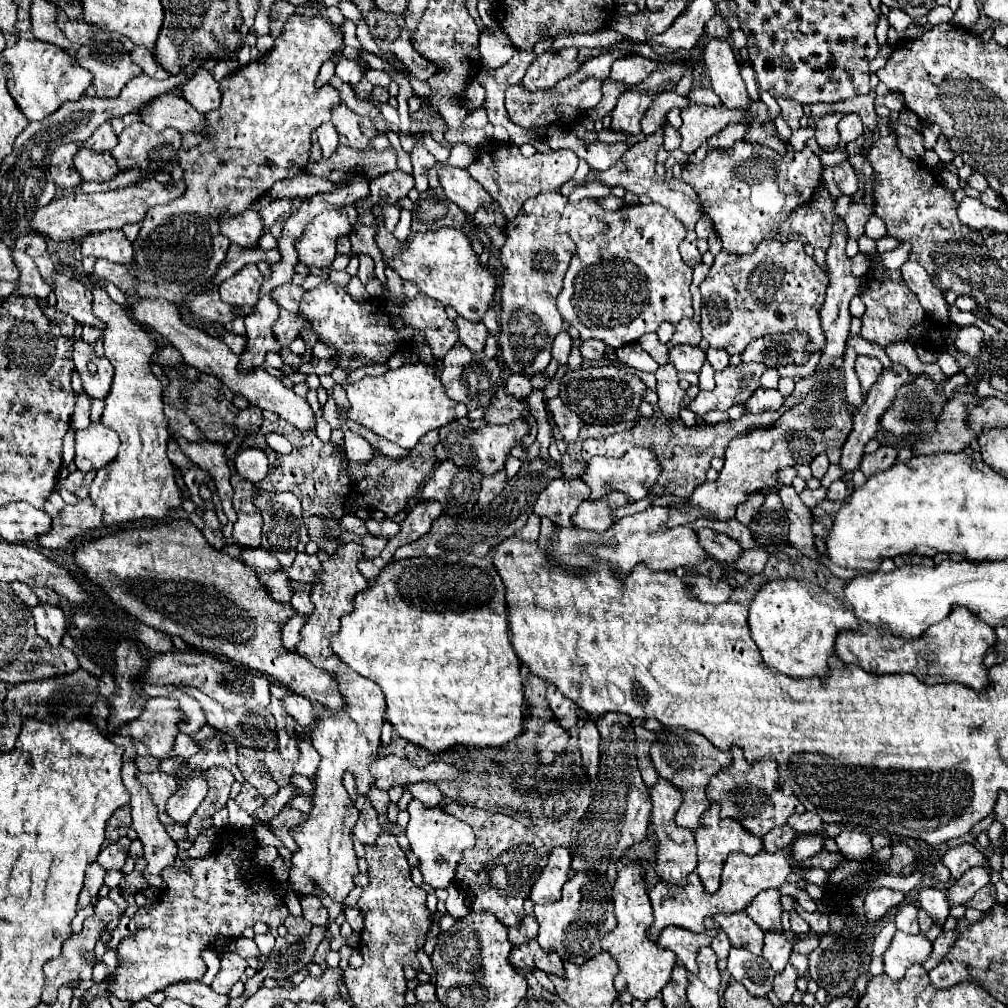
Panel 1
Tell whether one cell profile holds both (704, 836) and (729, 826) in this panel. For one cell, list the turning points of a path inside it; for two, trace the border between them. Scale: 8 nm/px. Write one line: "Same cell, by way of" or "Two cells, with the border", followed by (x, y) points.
Same cell, by way of (717, 834)

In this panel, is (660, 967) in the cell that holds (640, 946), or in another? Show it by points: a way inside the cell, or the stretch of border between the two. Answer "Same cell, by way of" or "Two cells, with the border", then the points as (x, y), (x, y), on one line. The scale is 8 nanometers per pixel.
Same cell, by way of (650, 958)

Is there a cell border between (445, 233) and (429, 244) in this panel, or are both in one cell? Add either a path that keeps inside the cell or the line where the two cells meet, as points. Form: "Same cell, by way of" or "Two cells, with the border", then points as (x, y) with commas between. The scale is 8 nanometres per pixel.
Same cell, by way of (435, 249)

